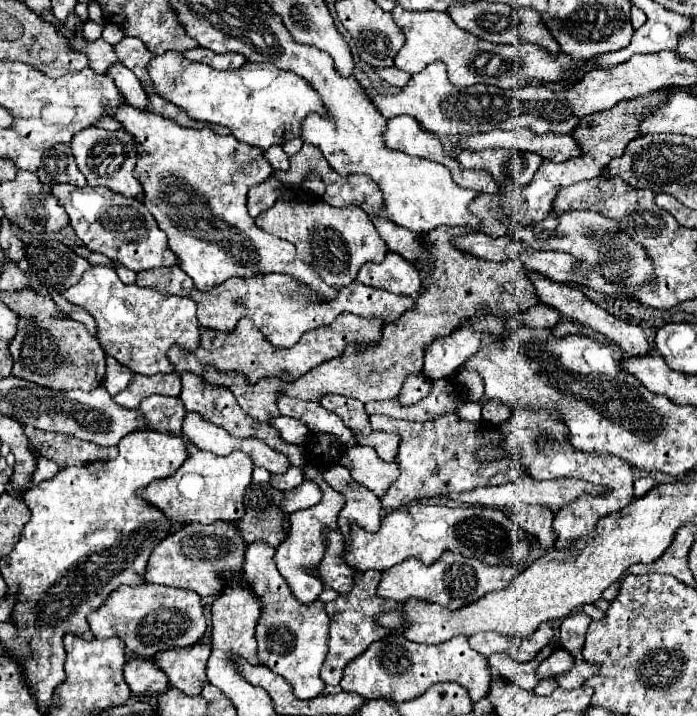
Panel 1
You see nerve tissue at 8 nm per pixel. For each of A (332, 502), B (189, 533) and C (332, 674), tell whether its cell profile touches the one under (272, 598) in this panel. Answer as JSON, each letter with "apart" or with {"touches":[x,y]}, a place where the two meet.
{"A":{"touches":[288,583]},"B":{"touches":[243,558]},"C":{"touches":[326,645]}}

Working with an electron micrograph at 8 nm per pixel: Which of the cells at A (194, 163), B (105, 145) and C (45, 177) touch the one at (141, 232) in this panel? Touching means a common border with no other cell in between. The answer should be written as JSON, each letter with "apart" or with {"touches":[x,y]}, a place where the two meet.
{"A":{"touches":[162,230]},"B":{"touches":[115,191]},"C":{"touches":[63,183]}}

